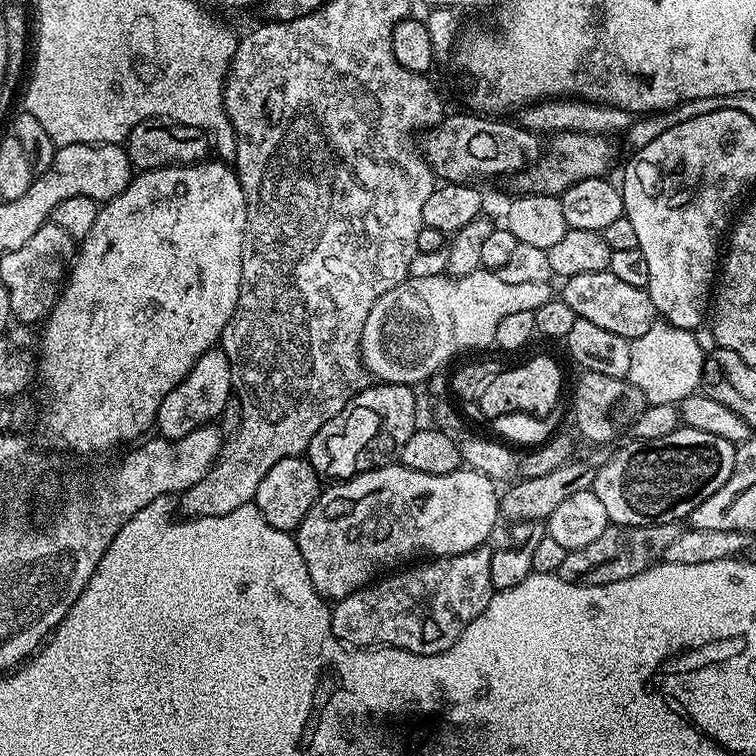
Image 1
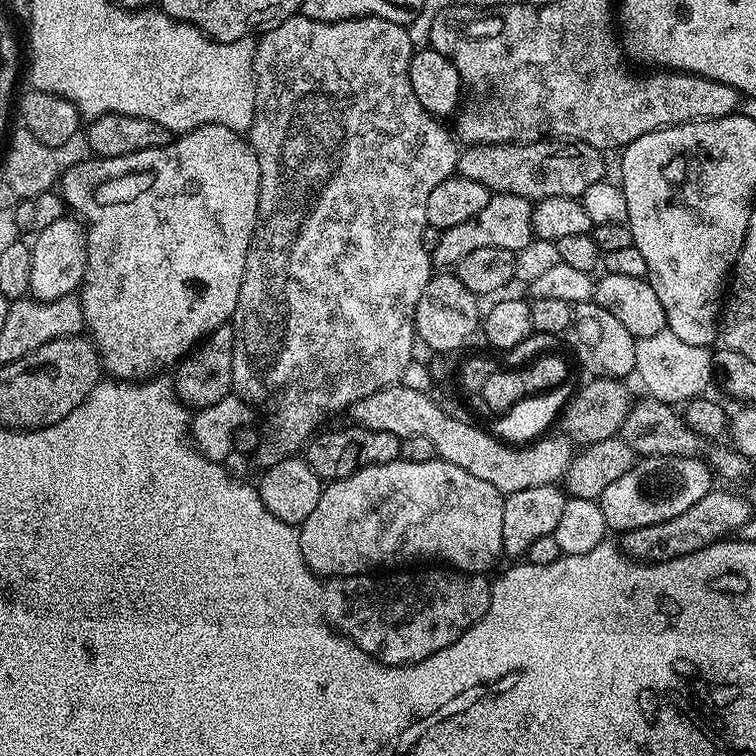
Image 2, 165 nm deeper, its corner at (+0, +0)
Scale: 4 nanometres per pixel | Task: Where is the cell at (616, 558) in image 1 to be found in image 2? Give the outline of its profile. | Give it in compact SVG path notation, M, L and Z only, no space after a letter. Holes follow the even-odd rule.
M707 492L690 510L678 514L678 518L670 518L666 522L658 522L654 526L642 526L619 537L618 544L625 553L646 564L661 564L674 558L682 558L686 554L694 554L698 550L706 550L711 544L729 539L739 533L742 526L754 515L753 505L748 503L747 495L736 492Z

